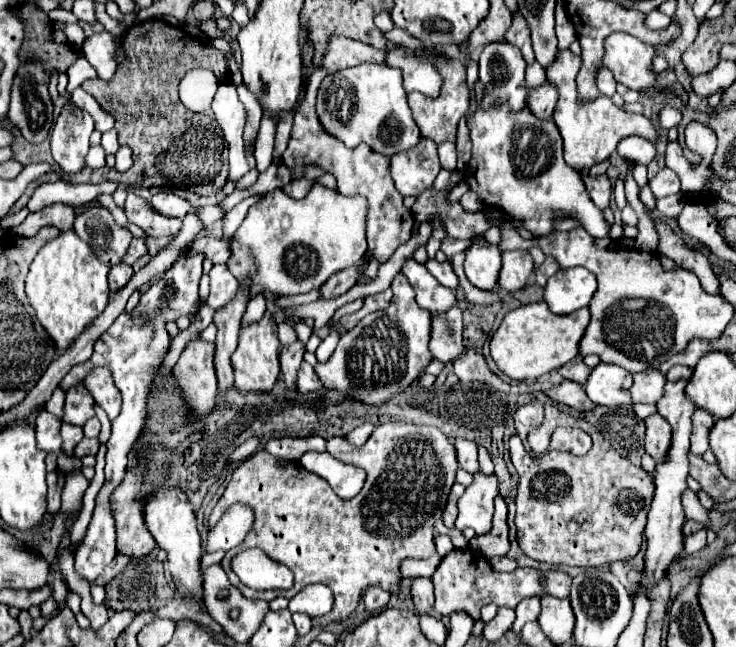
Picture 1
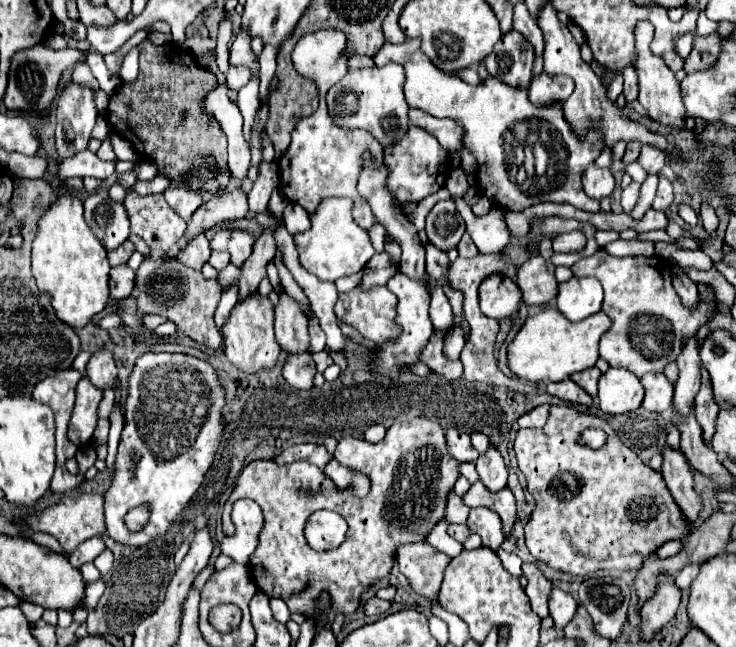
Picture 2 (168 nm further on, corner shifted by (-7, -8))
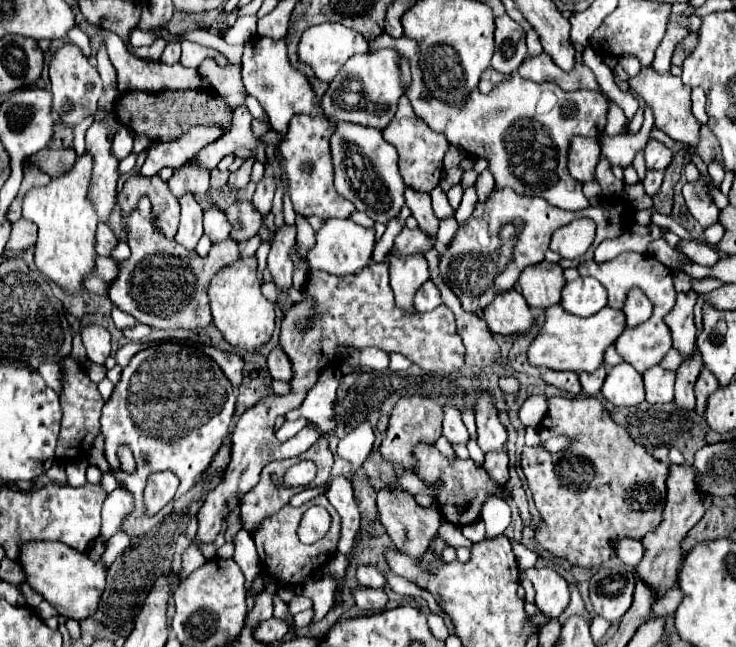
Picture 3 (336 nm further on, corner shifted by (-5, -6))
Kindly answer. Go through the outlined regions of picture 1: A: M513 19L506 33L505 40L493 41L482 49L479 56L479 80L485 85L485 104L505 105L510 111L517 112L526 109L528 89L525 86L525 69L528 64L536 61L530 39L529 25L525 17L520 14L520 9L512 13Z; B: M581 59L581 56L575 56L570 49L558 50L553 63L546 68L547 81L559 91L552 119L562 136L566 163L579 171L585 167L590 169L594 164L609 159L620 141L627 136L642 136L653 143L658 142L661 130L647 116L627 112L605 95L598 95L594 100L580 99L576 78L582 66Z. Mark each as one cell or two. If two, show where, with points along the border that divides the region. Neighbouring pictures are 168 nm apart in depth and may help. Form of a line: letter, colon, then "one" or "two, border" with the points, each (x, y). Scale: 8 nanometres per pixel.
A: two, border (505, 40), (507, 39), (518, 48), (527, 65)
B: one

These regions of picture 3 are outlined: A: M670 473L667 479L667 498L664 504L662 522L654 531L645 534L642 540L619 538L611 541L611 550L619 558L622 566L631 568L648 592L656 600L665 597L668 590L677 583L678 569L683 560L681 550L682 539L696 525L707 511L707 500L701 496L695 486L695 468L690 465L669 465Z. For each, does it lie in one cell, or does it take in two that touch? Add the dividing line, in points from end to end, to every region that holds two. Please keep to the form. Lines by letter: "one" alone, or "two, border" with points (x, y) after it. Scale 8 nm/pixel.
A: two, border (641, 540), (642, 556), (634, 569)

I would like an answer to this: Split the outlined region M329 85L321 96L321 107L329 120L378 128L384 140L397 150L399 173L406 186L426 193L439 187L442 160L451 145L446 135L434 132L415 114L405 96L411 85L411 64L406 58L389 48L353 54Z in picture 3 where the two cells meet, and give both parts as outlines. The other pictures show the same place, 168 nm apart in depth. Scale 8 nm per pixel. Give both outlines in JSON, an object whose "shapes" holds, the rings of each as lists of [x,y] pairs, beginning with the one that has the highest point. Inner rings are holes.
{"shapes":[[[[389,48],[353,54],[329,85],[321,96],[321,107],[329,120],[385,130],[395,116],[399,98],[411,85],[411,64]]],[[[403,95],[399,98],[394,118],[381,132],[384,140],[395,146],[395,150],[397,150],[399,173],[406,186],[426,193],[431,192],[434,187],[439,187],[438,183],[440,183],[444,171],[442,160],[451,146],[450,142],[446,135],[434,132],[422,118],[415,114],[408,97]]]]}

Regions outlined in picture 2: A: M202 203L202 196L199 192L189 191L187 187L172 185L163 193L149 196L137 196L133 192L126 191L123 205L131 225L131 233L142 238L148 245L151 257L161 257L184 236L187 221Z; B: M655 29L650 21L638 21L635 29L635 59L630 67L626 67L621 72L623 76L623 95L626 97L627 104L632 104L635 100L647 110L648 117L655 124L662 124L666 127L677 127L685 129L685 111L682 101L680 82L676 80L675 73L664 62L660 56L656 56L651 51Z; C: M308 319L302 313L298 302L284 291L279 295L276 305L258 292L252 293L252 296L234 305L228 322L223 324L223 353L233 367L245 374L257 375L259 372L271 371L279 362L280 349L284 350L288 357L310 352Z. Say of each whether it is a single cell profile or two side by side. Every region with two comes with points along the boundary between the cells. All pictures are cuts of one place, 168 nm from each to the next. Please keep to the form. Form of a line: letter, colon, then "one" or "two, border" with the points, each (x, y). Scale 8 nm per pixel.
A: two, border (163, 193), (162, 195), (166, 203), (186, 221)
B: two, border (631, 65), (636, 76), (637, 99)
C: two, border (275, 305), (273, 307), (274, 337), (276, 343), (281, 348)

